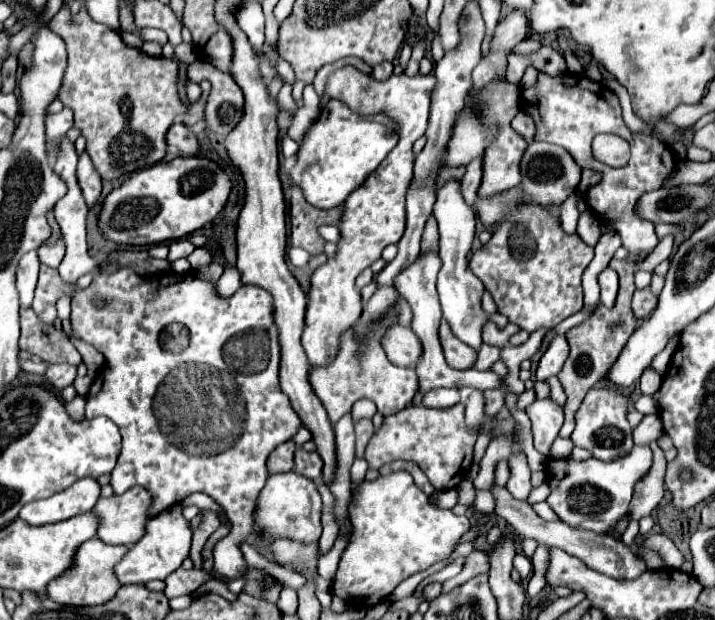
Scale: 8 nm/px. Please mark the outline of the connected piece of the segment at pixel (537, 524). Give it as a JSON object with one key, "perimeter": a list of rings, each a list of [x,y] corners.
{"perimeter":[[[493,484],[491,494],[495,498],[495,514],[505,518],[511,524],[511,528],[525,538],[533,538],[539,544],[547,544],[547,546],[557,546],[557,548],[565,550],[567,554],[585,562],[591,570],[605,574],[605,576],[611,576],[611,578],[617,578],[617,580],[633,580],[647,570],[645,562],[637,554],[633,554],[633,550],[629,546],[625,546],[621,540],[617,540],[609,534],[593,534],[591,530],[571,528],[571,526],[565,526],[561,520],[545,522],[543,518],[537,516],[537,512],[531,508],[531,504],[527,500],[513,498],[503,486]]]}

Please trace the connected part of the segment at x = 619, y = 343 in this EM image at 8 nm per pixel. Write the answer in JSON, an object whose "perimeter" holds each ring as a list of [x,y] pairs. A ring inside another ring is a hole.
{"perimeter":[[[665,236],[665,238],[659,240],[653,252],[639,264],[631,264],[627,260],[611,260],[609,266],[615,268],[617,274],[619,274],[619,296],[617,296],[617,302],[615,302],[613,310],[609,310],[605,306],[599,306],[593,316],[589,316],[583,324],[571,328],[565,334],[571,352],[569,352],[569,358],[565,360],[565,364],[563,364],[563,370],[557,374],[561,386],[563,386],[565,394],[567,394],[565,422],[561,426],[559,436],[563,436],[563,438],[569,438],[571,436],[571,432],[575,428],[575,418],[573,416],[575,416],[581,400],[585,398],[585,390],[589,390],[595,382],[599,382],[607,374],[611,362],[617,358],[617,354],[621,352],[621,348],[625,346],[625,342],[629,340],[629,336],[637,330],[637,318],[635,318],[635,314],[631,310],[631,296],[635,292],[634,273],[638,270],[653,272],[660,263],[671,257],[673,245],[674,237]],[[615,322],[621,322],[623,326],[615,326],[613,328],[611,324],[615,324]]]}

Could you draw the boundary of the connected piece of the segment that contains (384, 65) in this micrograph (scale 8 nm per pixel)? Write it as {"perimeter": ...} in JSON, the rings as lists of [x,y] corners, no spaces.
{"perimeter":[[[379,62],[377,66],[373,66],[373,72],[371,72],[371,76],[377,78],[377,80],[385,80],[391,74],[393,74],[393,64],[391,62]]]}

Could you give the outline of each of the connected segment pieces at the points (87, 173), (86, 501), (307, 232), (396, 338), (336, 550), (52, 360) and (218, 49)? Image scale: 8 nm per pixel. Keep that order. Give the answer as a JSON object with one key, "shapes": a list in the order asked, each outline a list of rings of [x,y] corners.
{"shapes":[[[[83,152],[79,156],[79,164],[77,164],[77,180],[79,180],[79,186],[83,190],[83,196],[87,200],[89,206],[93,206],[99,196],[101,196],[101,176],[97,174],[91,158],[87,152]]],[[[81,478],[69,490],[63,490],[61,494],[53,494],[51,498],[43,498],[43,500],[27,504],[19,512],[19,518],[23,518],[29,524],[37,524],[37,526],[61,522],[77,514],[91,512],[97,498],[99,498],[97,480]]],[[[299,188],[293,190],[289,200],[289,218],[291,218],[291,244],[307,250],[309,254],[321,254],[325,240],[317,234],[321,224],[337,224],[341,218],[341,208],[333,210],[315,210],[309,206]]],[[[395,324],[387,330],[383,338],[383,348],[387,358],[401,368],[415,368],[417,360],[421,358],[421,342],[413,334],[411,328],[405,328],[401,324]]],[[[337,540],[335,546],[333,546],[325,556],[319,558],[319,568],[317,568],[317,570],[319,570],[319,574],[321,574],[325,580],[333,580],[335,570],[337,570],[337,564],[339,564],[339,558],[341,558],[341,552],[345,550],[347,542],[349,542],[349,540]]],[[[31,308],[21,310],[19,348],[39,356],[47,364],[81,364],[81,354],[75,350],[69,336],[53,326],[45,326]]],[[[219,30],[207,44],[205,44],[205,48],[203,48],[203,52],[205,52],[205,56],[207,56],[207,60],[215,66],[215,68],[219,68],[219,70],[223,70],[223,72],[229,71],[229,58],[233,56],[233,48],[231,48],[231,38],[229,38],[229,34],[225,32],[225,30]]]]}

